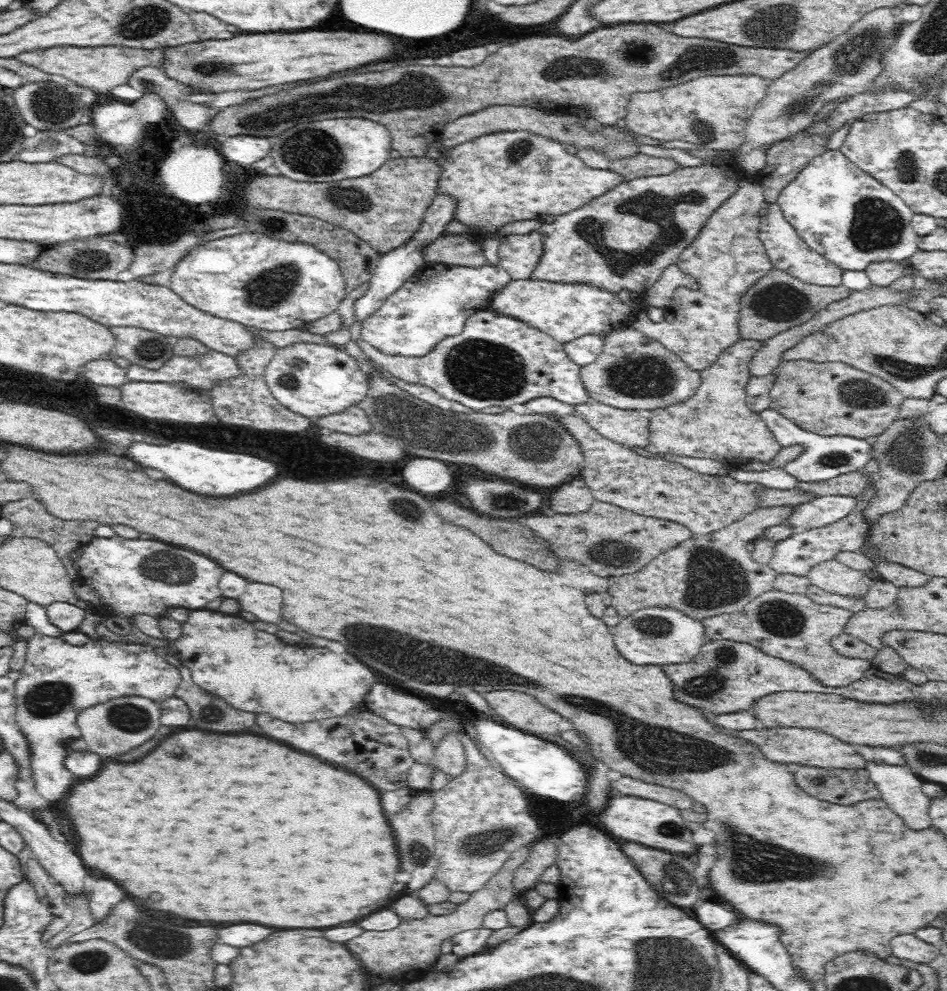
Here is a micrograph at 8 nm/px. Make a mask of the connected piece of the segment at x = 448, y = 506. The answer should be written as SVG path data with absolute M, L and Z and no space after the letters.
M434 500L434 510L448 522L456 524L456 526L464 526L468 530L472 530L474 534L478 534L482 540L486 540L496 552L508 556L508 558L514 558L514 560L522 560L522 562L528 562L532 566L538 566L547 571L556 570L555 566L558 562L554 561L556 554L552 552L548 543L536 536L534 531L524 527L514 520L498 519L486 514L478 512L474 508L462 508L450 500Z

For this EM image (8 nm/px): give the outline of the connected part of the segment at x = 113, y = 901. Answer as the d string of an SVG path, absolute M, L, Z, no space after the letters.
M94 880L90 882L90 892L88 892L88 906L92 914L93 925L100 924L106 915L120 902L124 900L124 892L110 880Z

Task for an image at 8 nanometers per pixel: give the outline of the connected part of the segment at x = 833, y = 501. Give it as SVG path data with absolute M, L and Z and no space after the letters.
M818 496L810 502L797 505L795 513L786 523L800 526L802 530L826 526L848 516L860 503L864 503L864 500L859 496Z

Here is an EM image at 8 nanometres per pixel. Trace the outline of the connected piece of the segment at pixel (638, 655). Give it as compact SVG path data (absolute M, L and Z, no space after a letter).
M649 608L637 610L632 617L628 617L614 628L610 628L612 640L616 650L630 662L630 664L684 664L694 659L700 648L706 643L703 627L700 621L672 609Z

